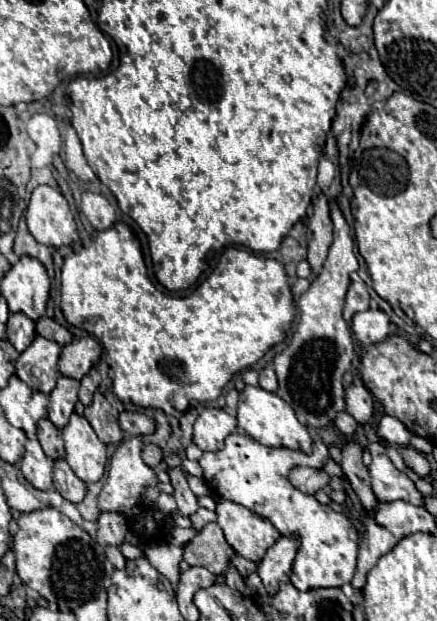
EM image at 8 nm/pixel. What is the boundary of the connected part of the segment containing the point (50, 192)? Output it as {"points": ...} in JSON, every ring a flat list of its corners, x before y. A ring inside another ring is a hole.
{"points":[[39,185,27,207,27,227,41,245,63,247,79,239,67,199,57,187]]}

